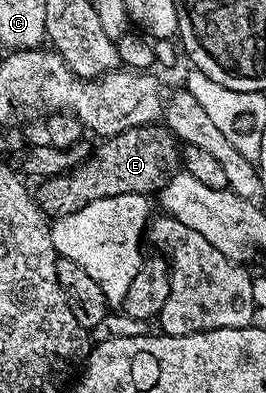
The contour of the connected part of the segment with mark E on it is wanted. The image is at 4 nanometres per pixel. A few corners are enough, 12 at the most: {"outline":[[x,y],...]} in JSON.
{"outline":[[160,123],[100,141],[35,188],[49,218],[156,193],[179,164]]}

